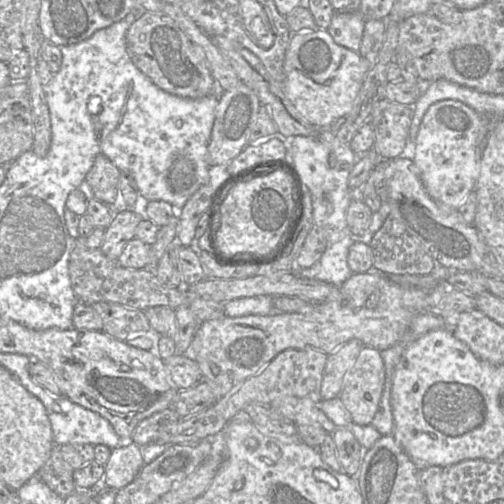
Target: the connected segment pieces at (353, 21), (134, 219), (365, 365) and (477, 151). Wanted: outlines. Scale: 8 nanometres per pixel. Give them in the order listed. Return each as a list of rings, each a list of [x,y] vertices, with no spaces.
[[[335,11],[327,30],[337,44],[358,52],[365,21],[366,19],[360,11]]]
[[[141,208],[115,211],[110,225],[105,229],[100,250],[116,261],[125,245],[135,238],[136,227],[143,217]]]
[[[363,346],[339,395],[345,410],[355,424],[360,426],[371,424],[379,408],[384,381],[381,352]]]
[[[445,99],[427,109],[415,140],[413,162],[431,198],[458,210],[475,189],[486,139],[488,120],[465,103]]]

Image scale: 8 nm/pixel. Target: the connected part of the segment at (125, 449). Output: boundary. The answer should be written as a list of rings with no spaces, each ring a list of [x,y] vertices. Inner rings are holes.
[[[133,443],[116,447],[112,449],[110,458],[104,465],[105,475],[102,484],[117,491],[130,484],[144,465],[141,447],[138,445]]]

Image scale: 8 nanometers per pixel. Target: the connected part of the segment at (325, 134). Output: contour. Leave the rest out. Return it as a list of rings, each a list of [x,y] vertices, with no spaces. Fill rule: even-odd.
[[[320,129],[318,136],[294,136],[292,145],[292,162],[301,176],[304,186],[309,189],[312,201],[312,215],[315,226],[325,230],[328,245],[320,260],[309,268],[294,272],[298,276],[307,279],[316,279],[325,283],[341,286],[353,273],[350,270],[347,258],[349,249],[355,242],[363,242],[367,245],[373,235],[380,229],[384,217],[390,214],[388,201],[382,201],[379,211],[373,213],[372,221],[363,235],[352,235],[346,227],[346,211],[352,200],[352,191],[348,186],[348,179],[352,167],[341,162],[342,169],[337,170],[329,166],[329,156],[333,152],[335,143],[339,143],[335,134],[329,129]]]

